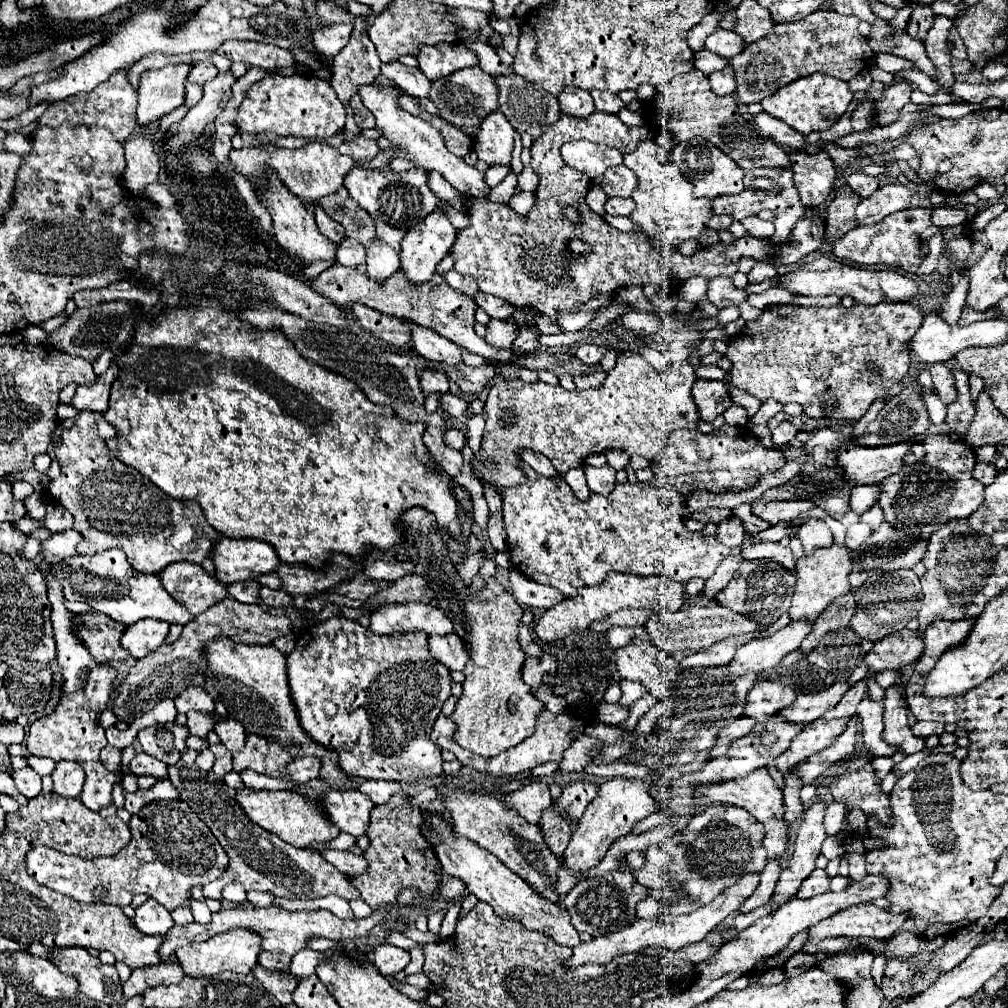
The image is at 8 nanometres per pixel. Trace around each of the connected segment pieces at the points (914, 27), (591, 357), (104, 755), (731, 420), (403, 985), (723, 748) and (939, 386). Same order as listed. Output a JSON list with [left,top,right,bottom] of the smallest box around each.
[[908,2,934,40],[576,344,614,366],[100,746,120,772],[724,404,748,426],[386,976,429,1000],[711,717,756,758],[930,364,958,406]]

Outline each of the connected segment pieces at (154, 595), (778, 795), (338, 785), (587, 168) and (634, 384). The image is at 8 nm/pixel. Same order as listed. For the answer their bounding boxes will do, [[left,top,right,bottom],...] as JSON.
[[52,548,192,626],[700,768,790,860],[204,638,354,790],[562,140,622,184],[472,328,704,496]]

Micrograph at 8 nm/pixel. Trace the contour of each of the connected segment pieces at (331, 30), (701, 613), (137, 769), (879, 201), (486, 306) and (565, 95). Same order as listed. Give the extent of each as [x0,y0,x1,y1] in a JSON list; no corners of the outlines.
[[312,24,352,60],[646,596,758,660],[130,754,168,780],[856,186,912,226],[476,292,514,320],[558,88,594,116]]

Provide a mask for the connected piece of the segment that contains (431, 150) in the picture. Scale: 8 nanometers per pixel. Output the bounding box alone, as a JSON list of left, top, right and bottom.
[358,76,490,196]

